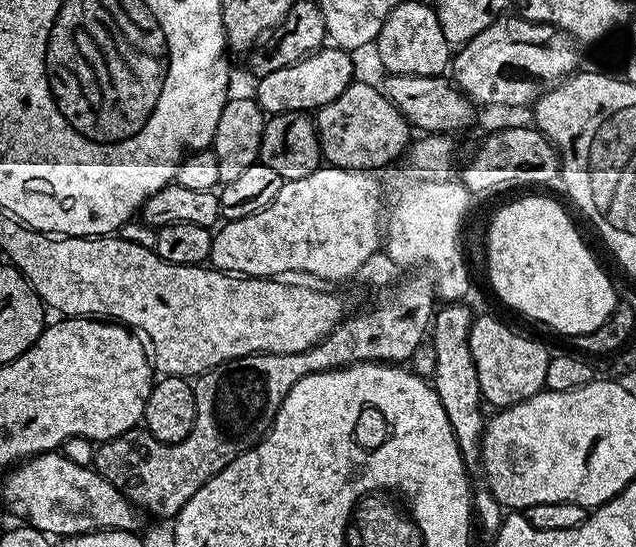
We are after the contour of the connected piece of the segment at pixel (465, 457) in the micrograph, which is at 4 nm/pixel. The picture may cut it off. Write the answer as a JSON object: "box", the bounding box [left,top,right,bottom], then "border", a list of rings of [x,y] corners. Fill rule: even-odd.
{"box":[431,304,487,468],"border":[[[445,304],[433,315],[431,349],[434,356],[434,372],[431,375],[431,385],[439,396],[439,404],[443,404],[443,412],[447,412],[447,420],[457,438],[457,447],[462,460],[466,467],[473,468],[481,460],[481,434],[485,430],[487,414],[481,411],[483,399],[469,347],[469,333],[475,314],[465,306],[467,305]]]}

